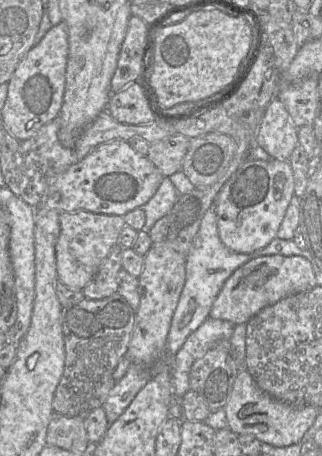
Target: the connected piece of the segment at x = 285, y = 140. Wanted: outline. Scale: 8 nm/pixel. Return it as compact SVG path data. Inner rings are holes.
M274 98L266 107L255 143L272 158L289 161L298 142L298 128L294 124L285 105Z

